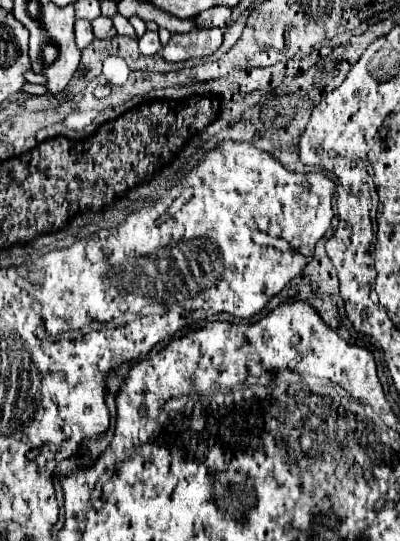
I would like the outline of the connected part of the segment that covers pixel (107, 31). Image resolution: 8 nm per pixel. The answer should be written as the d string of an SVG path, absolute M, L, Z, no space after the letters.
M98 16L96 20L92 20L92 28L94 28L94 36L100 40L110 40L116 36L112 20L106 16Z

